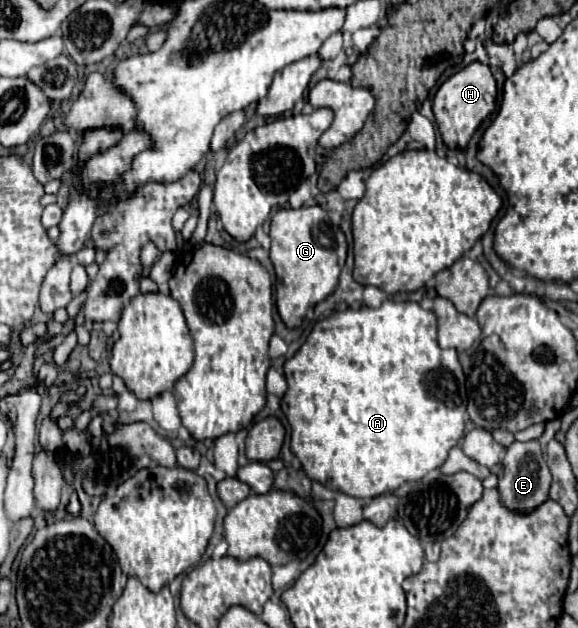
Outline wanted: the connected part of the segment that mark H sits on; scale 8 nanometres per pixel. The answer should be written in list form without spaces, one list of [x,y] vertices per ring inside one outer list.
[[[471,63],[459,73],[451,75],[435,93],[433,99],[433,113],[439,127],[439,133],[449,149],[465,149],[475,129],[495,111],[495,77],[491,75],[489,67],[483,63]]]

